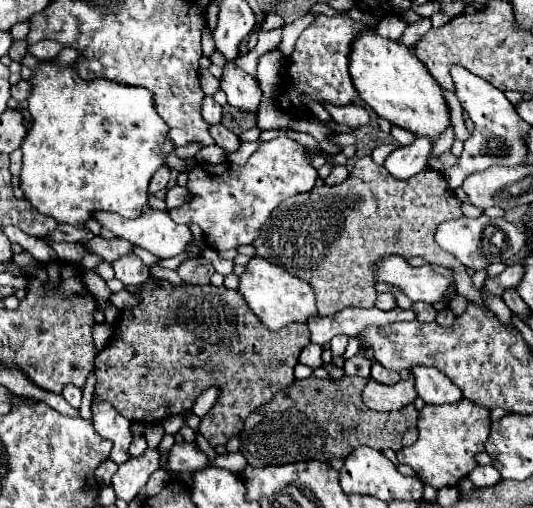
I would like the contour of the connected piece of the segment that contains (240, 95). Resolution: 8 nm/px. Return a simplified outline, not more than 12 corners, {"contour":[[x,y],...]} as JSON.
{"contour":[[238,58],[226,60],[220,88],[232,106],[256,112],[262,92],[258,82],[238,68]]}

